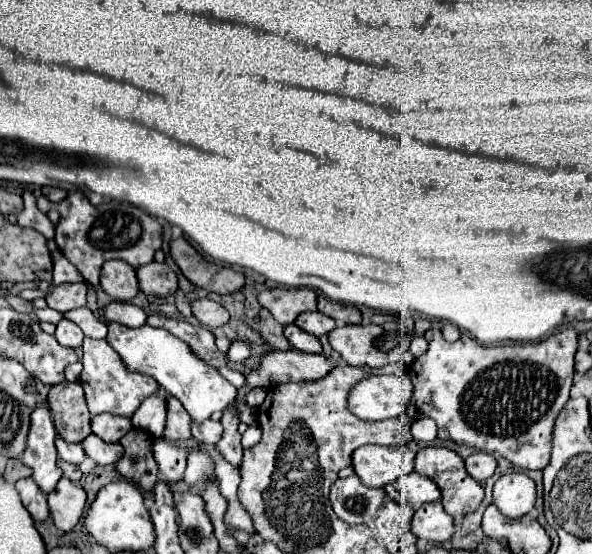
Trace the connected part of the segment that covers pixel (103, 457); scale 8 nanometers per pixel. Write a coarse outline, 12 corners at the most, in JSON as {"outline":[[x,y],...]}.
{"outline":[[93,433],[81,445],[97,465],[123,455],[121,443],[105,443]]}

